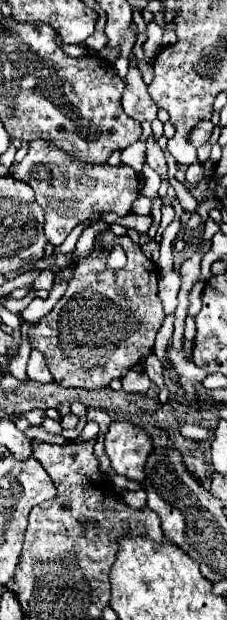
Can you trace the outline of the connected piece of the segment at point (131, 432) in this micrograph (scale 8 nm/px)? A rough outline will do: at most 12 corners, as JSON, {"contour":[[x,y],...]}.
{"contour":[[112,422],[104,436],[116,474],[144,480],[146,430]]}

